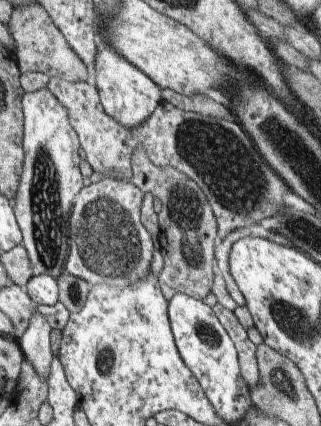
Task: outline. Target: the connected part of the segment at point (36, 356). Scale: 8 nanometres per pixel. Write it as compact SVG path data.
M35 304L36 310L33 311L29 320L29 327L26 332L17 339L17 343L25 356L25 360L29 360L32 365L35 366L35 371L42 377L49 379L49 370L51 367L52 359L54 355L51 351L52 327L48 324L48 321L37 311L38 306Z

